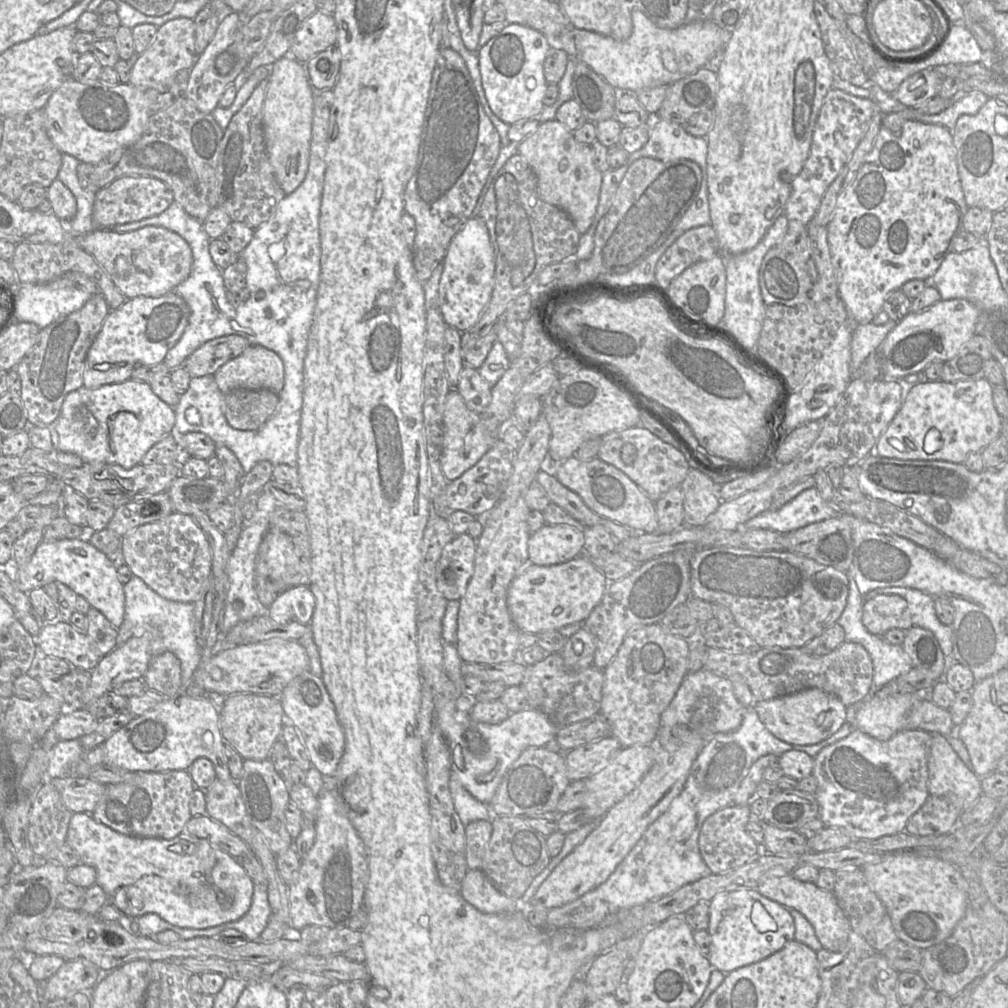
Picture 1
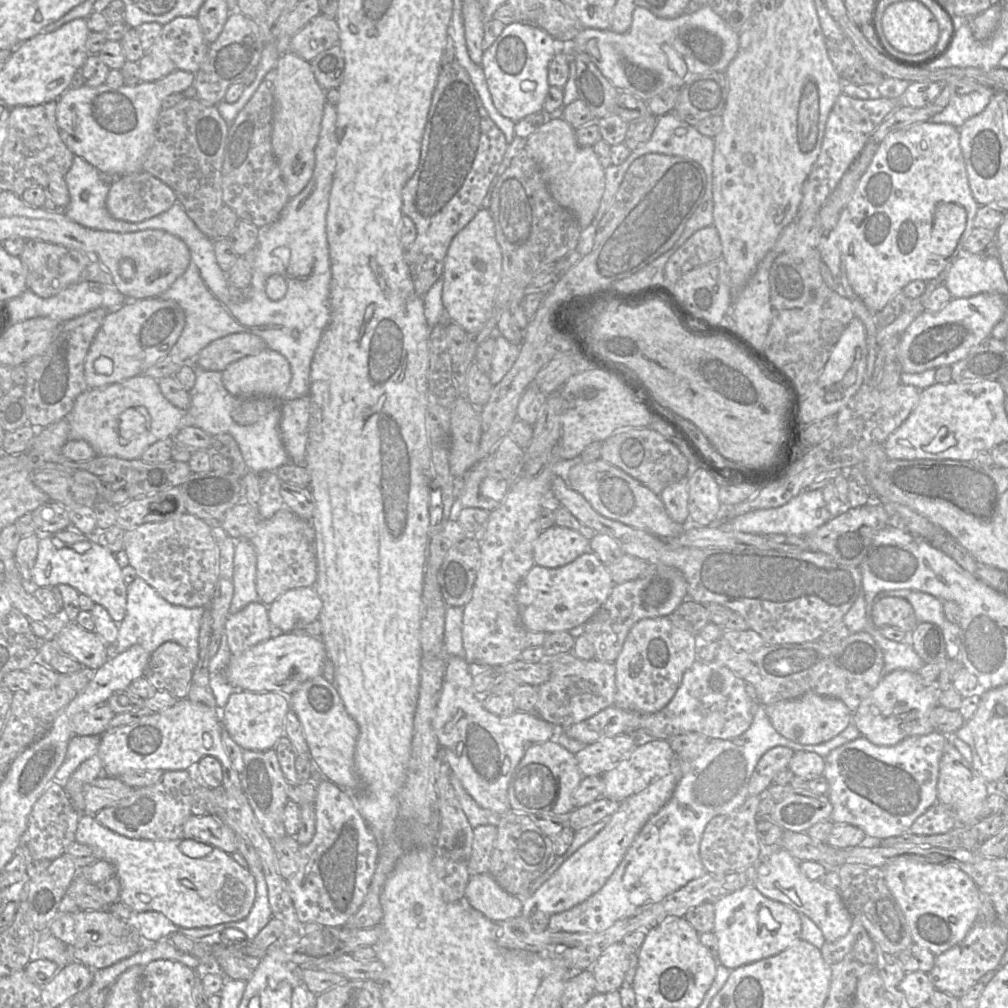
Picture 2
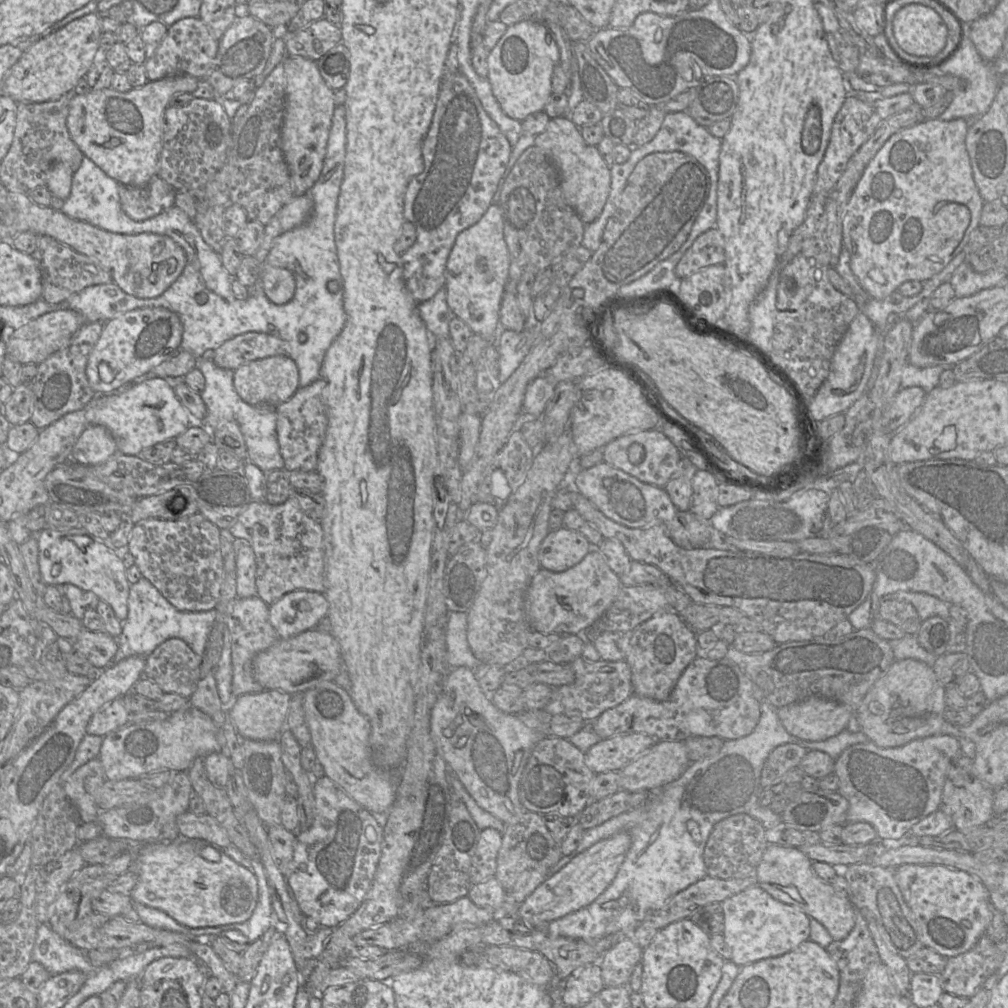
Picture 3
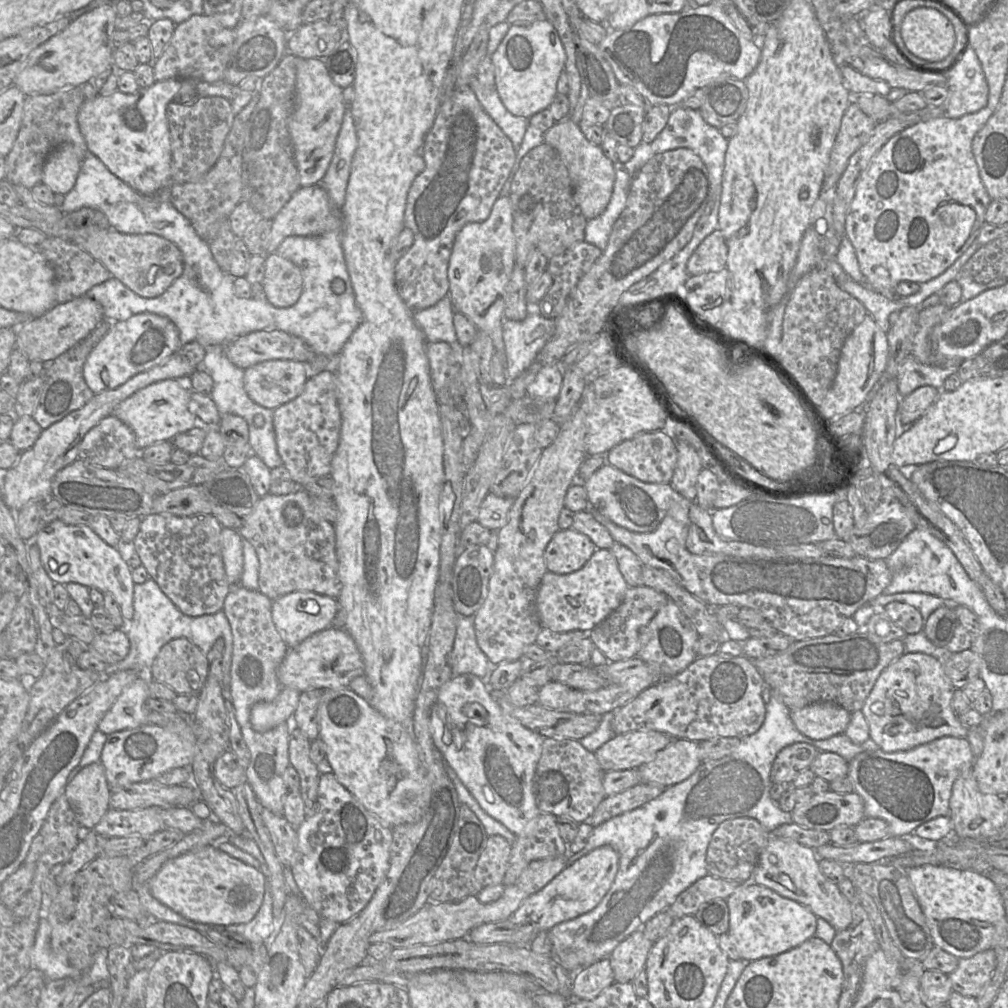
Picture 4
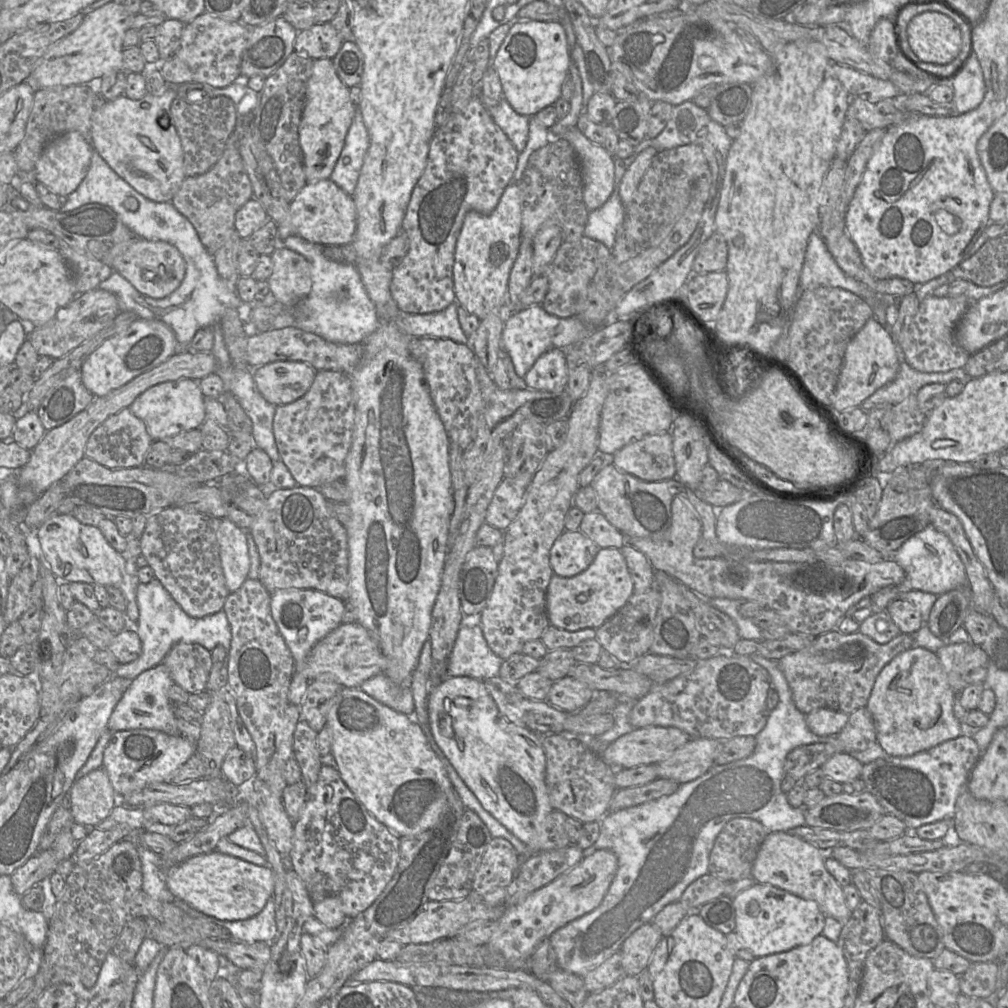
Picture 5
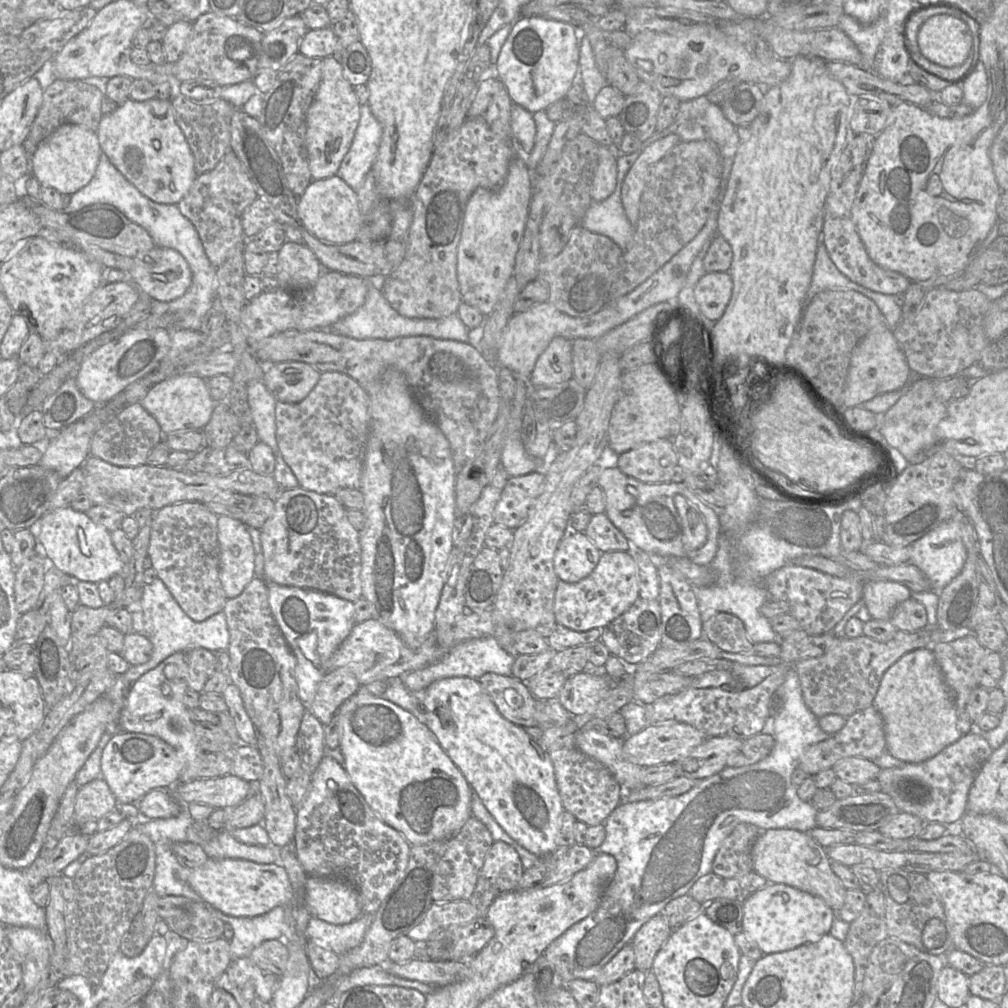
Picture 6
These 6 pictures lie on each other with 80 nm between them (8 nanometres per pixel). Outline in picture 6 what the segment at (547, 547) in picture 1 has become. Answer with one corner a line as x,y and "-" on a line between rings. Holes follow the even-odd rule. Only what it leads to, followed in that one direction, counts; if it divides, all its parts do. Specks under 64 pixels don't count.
569,531
560,540
554,555
557,577
575,583
587,577
597,566
602,552
585,532

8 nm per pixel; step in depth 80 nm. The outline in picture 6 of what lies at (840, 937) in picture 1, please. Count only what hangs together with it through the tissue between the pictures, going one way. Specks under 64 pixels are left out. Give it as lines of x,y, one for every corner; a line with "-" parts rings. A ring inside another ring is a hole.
787,828
762,831
752,847
751,856
753,871
770,883
786,884
820,897
836,915
843,907
846,889
831,868
826,848
808,833

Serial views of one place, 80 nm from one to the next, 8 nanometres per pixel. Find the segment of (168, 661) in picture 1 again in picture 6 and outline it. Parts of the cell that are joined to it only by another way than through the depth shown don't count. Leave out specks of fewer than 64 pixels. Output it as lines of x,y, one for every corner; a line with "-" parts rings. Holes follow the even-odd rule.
198,647
186,651
188,665
188,688
203,692
204,685
215,672
215,654
209,650

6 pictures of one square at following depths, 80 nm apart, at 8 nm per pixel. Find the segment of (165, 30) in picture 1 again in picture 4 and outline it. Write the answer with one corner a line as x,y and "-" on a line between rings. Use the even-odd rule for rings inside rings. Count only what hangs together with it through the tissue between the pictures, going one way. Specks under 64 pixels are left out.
204,14
193,15
188,20
176,24
173,35
163,53
152,62
155,81
185,78
196,82
224,82
223,75
234,40
234,29
225,28

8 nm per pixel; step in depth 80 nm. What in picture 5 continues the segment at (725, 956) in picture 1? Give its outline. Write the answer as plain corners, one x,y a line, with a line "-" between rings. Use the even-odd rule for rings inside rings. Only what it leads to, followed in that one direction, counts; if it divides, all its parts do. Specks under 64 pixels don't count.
755,882
732,898
735,908
736,926
734,932
752,952
754,957
767,956
809,944
822,933
826,916
813,900
806,900
771,884

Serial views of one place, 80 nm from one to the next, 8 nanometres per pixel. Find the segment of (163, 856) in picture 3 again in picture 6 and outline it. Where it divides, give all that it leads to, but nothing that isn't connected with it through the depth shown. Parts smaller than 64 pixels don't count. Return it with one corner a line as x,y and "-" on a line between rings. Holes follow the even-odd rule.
209,858
202,866
191,869
187,880
189,886
201,897
202,901
225,915
232,917
255,917
263,915
275,907
286,907
294,902
294,892
288,873
280,862
259,864
240,859

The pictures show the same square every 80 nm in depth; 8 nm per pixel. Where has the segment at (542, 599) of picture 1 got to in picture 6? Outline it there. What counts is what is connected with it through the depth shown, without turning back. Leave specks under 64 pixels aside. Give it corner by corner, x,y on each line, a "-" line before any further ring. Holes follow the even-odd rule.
621,550
602,552
597,566
587,577
575,583
559,579
554,614
558,624
575,631
587,631
607,626
639,597
639,568
632,555

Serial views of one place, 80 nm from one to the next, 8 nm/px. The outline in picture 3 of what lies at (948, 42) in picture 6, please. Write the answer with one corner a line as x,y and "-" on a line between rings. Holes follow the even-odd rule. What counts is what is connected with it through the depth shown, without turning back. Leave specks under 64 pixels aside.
907,4
893,19
894,37
902,50
916,57
935,57
946,46
948,30
931,7

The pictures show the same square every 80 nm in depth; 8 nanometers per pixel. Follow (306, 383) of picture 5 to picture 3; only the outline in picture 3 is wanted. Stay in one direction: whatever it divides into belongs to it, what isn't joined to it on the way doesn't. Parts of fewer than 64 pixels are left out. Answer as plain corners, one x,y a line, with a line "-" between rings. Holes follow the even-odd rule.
287,355
258,359
234,370
233,384
237,394
246,403
257,407
277,407
289,400
299,389
298,368

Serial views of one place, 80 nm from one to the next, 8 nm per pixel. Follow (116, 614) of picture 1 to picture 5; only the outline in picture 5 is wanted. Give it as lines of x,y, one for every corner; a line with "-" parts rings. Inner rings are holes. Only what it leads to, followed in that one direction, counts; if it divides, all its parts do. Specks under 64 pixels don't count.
53,514
39,527
38,539
49,570
60,582
117,587
126,600
126,617
137,622
137,576
127,572
123,556
107,542
98,527
82,524
70,514

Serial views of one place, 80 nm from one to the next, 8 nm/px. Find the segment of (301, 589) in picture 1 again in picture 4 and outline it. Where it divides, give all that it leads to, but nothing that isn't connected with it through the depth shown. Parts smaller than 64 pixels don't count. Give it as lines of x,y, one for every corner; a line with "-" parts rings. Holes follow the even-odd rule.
294,591
272,602
272,621
283,642
294,648
307,637
332,626
332,621
340,610
336,599
313,591

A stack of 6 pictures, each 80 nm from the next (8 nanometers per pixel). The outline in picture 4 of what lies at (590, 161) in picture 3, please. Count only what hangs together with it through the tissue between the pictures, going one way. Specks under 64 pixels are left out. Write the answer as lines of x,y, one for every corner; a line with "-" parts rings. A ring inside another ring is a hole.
566,118
555,122
544,133
544,143
552,146
566,165
573,185
573,197
587,220
598,217
607,207
612,195
615,170
600,145
593,144
582,133
578,124

